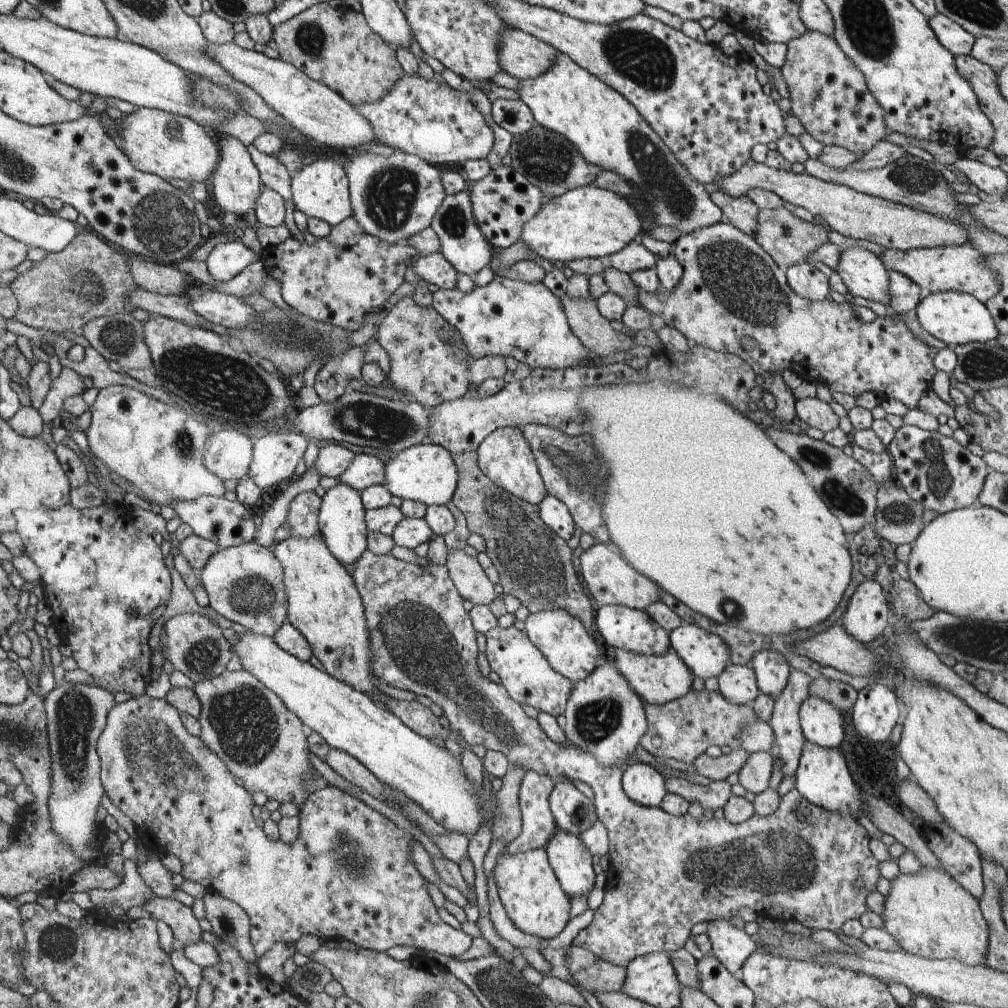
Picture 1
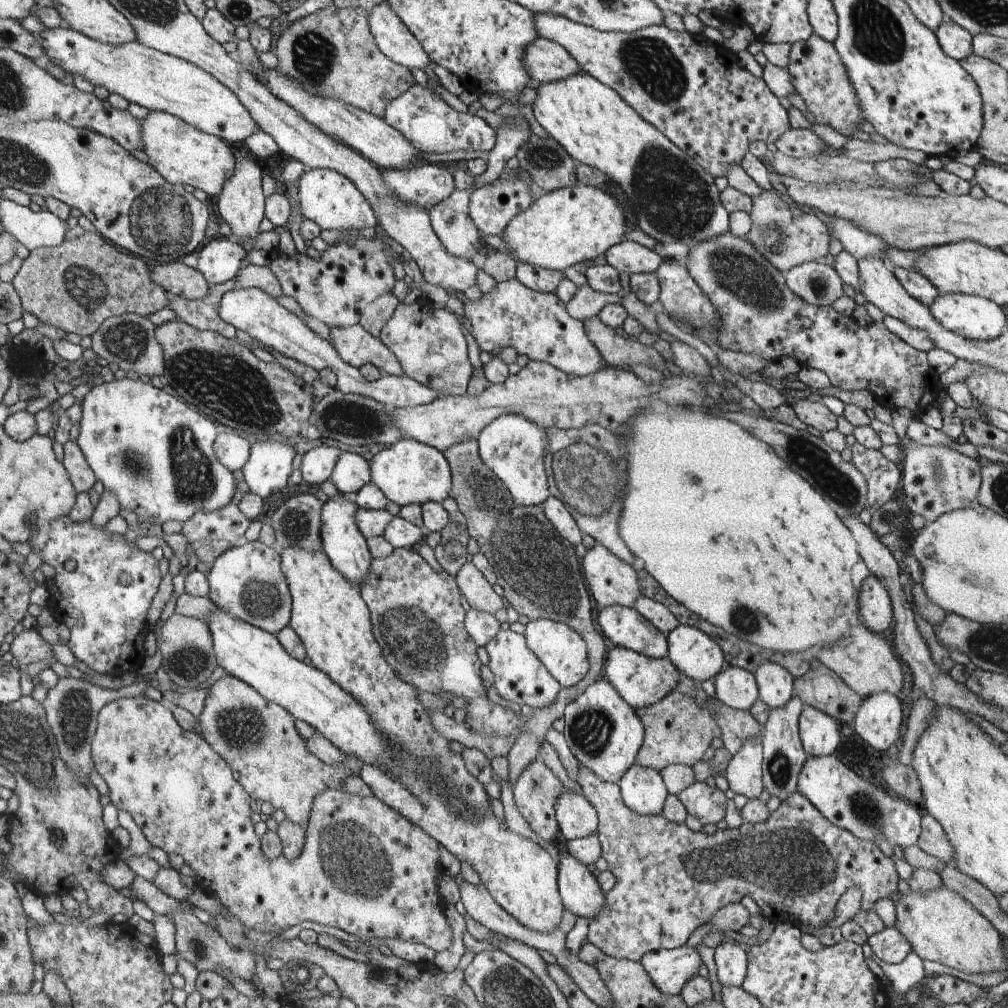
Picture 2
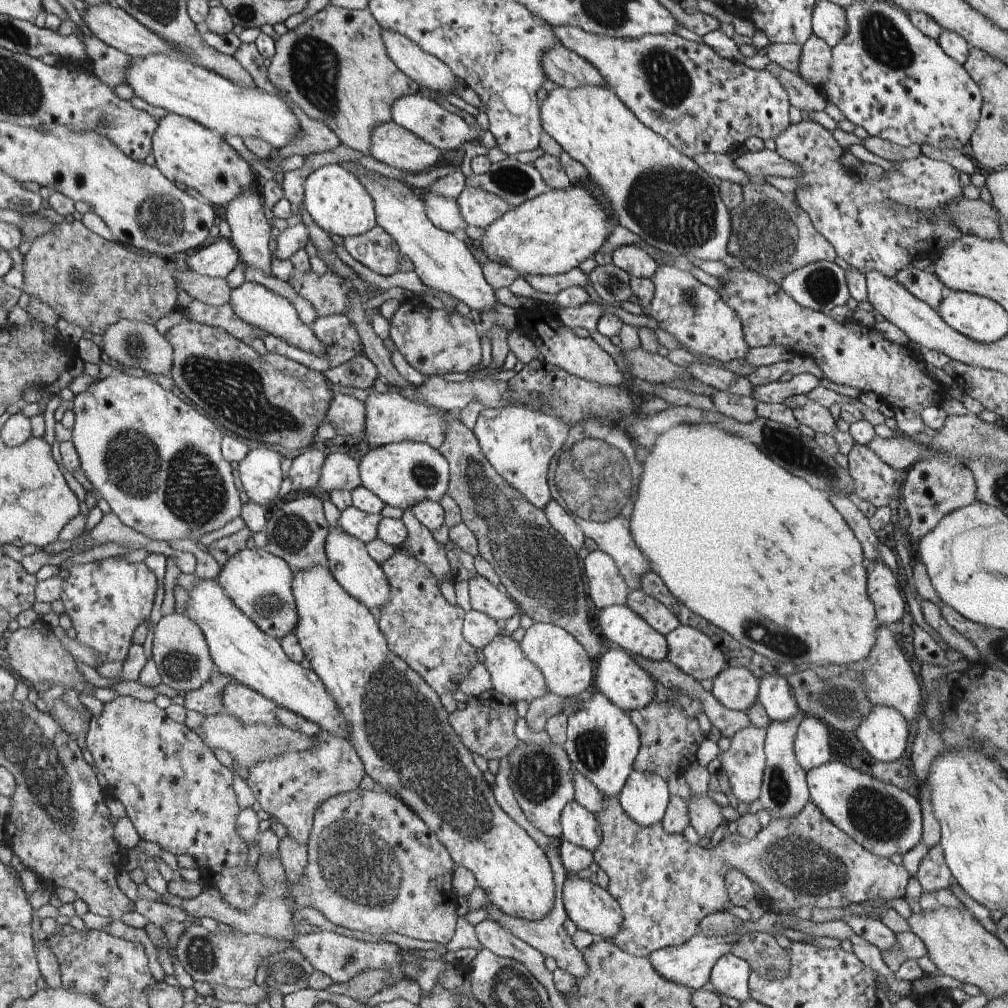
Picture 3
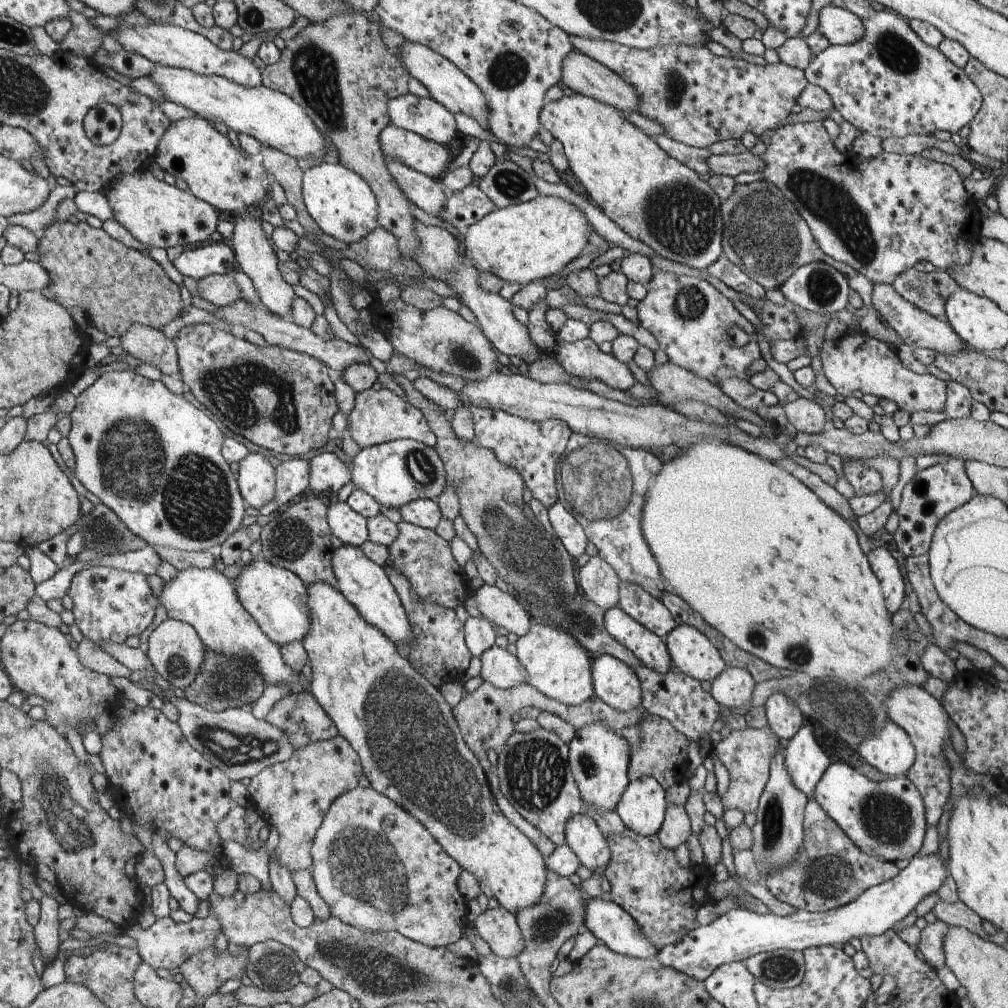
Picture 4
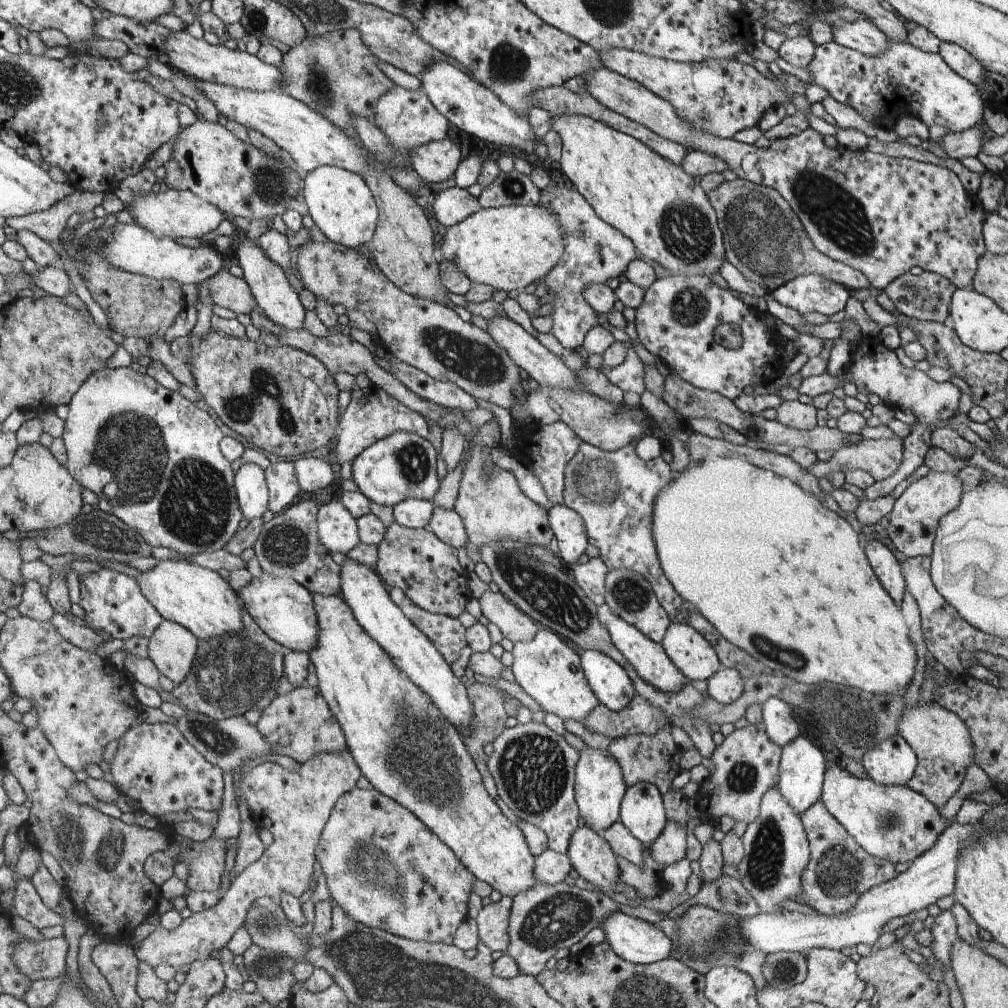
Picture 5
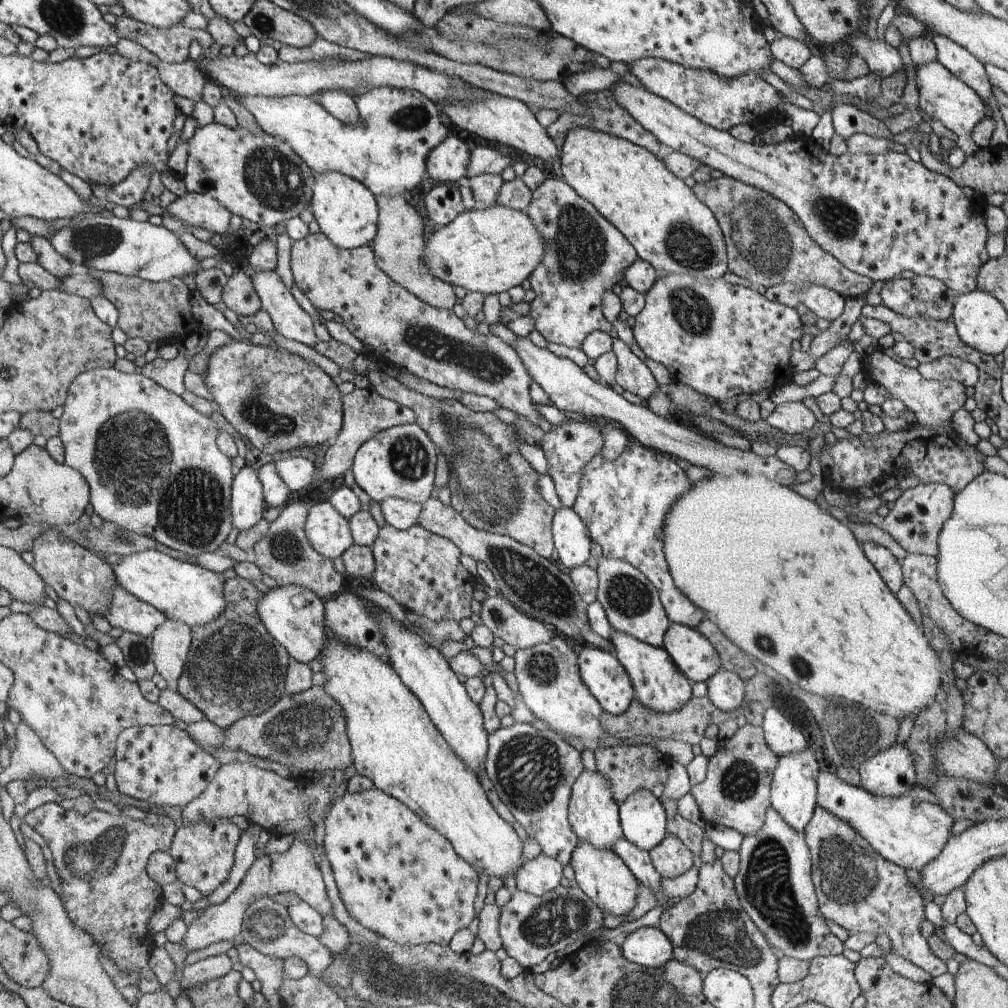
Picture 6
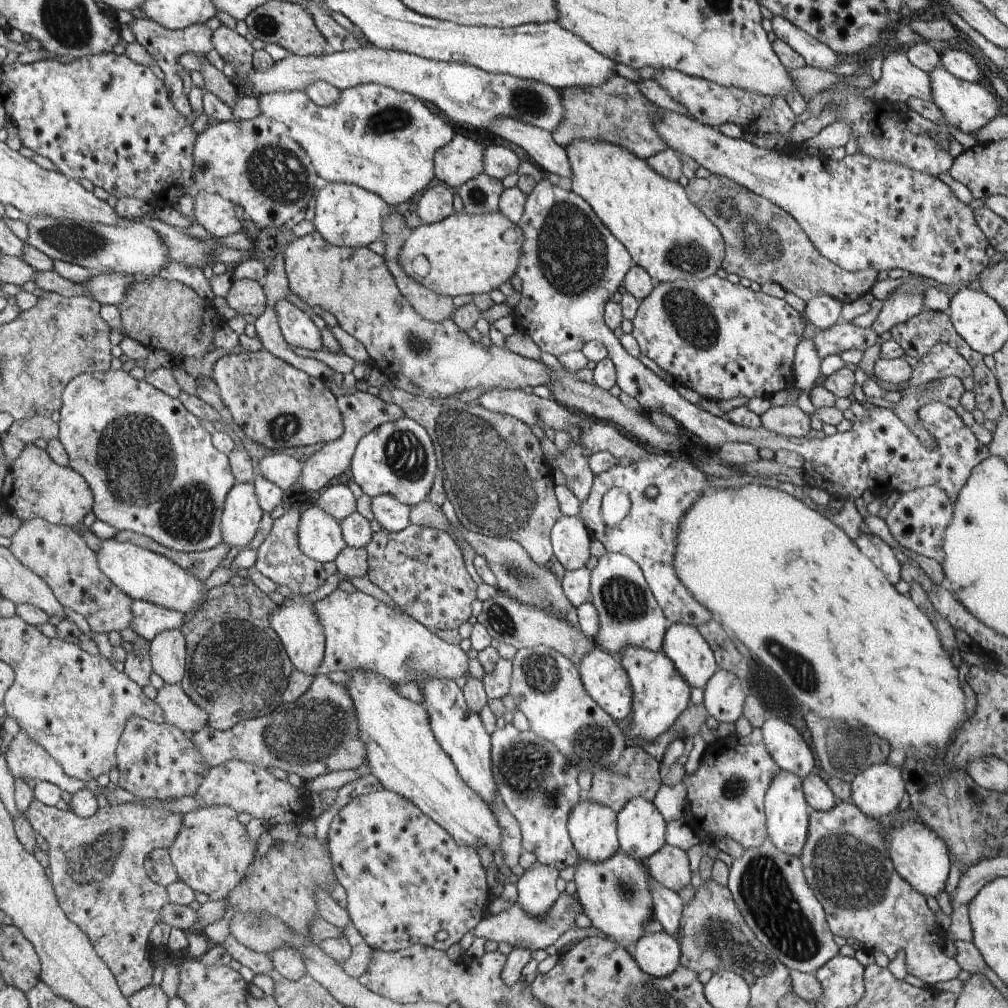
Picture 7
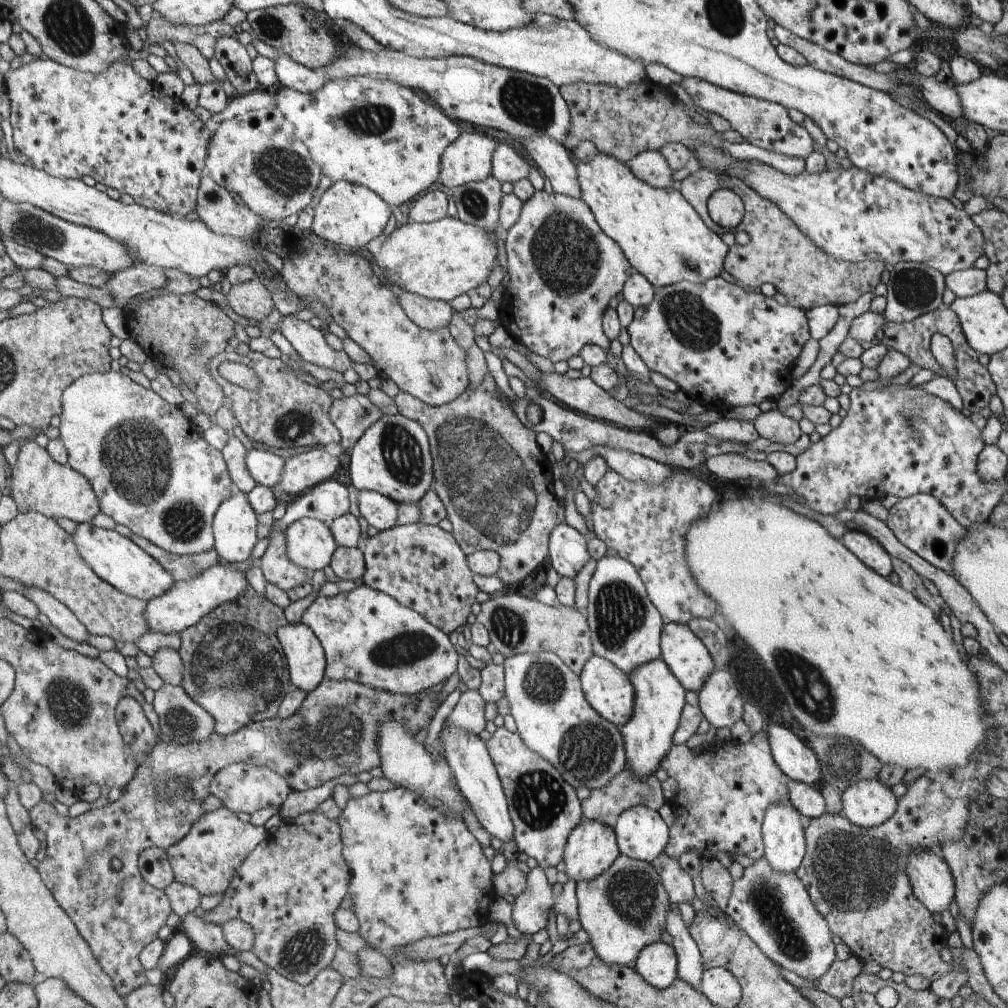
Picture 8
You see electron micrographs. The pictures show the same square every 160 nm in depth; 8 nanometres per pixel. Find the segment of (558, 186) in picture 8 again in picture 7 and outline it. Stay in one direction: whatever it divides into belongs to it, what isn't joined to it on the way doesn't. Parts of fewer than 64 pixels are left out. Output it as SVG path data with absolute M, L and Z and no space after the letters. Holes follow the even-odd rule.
M514 117L494 119L485 129L526 150L544 175L552 173L562 178L571 178L571 164L565 147L556 144L551 132Z

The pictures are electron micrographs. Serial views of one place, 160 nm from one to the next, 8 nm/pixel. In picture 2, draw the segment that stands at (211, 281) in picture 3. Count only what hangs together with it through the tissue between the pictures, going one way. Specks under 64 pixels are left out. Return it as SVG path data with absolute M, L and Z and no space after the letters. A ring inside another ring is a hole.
M182 261L151 264L151 279L166 292L192 300L205 297L210 287L198 268L188 267Z

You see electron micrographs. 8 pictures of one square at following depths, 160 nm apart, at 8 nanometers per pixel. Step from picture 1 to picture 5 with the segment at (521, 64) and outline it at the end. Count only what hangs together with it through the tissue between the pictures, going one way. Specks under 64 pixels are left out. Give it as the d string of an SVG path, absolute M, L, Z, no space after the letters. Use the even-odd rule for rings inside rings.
M604 65L586 71L582 77L585 90L606 108L648 127L653 133L683 144L688 151L706 151L725 160L740 179L776 189L801 219L816 250L865 274L871 287L884 291L895 278L914 266L945 276L957 288L972 286L977 260L987 251L983 237L986 211L949 168L909 158L889 157L866 149L852 151L841 150L839 146L829 148L824 145L820 133L812 127L796 135L771 140L767 148L761 149L735 138L723 139L692 129L676 114L669 102Z

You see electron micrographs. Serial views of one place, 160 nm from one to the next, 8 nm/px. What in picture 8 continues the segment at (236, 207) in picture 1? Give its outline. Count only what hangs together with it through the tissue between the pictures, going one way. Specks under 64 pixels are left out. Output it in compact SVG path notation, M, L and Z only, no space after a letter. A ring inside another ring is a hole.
M284 315L279 330L300 354L301 360L344 373L352 359L342 350L336 352L327 343L325 329L316 329L294 315Z

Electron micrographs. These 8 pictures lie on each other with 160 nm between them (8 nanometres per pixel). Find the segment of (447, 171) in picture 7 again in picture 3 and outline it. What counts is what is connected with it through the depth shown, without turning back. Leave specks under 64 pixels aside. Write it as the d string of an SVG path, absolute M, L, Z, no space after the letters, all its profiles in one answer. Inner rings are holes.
M392 120L377 124L371 132L369 154L407 174L422 173L434 167L440 151Z

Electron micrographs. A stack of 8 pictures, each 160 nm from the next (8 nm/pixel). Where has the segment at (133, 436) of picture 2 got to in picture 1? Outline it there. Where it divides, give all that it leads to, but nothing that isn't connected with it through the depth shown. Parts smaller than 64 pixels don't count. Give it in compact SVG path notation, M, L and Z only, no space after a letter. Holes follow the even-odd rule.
M110 385L99 390L91 410L92 422L85 432L91 452L104 462L111 472L116 472L118 476L134 484L152 502L171 506L177 500L190 501L201 496L224 496L222 479L212 474L203 463L204 442L208 438L209 428L185 410L180 410L176 404L167 405L128 385Z

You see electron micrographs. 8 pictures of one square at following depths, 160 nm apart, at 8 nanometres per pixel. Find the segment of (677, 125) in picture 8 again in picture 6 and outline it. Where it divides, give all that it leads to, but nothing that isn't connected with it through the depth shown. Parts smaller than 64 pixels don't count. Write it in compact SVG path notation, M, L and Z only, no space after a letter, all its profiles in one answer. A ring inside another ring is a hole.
M612 87L604 89L597 93L587 93L584 96L580 96L581 101L584 101L589 108L582 115L574 115L570 112L566 112L563 115L558 116L554 123L546 125L547 133L556 146L560 149L565 141L566 132L568 132L572 126L574 127L590 127L602 132L613 134L614 136L629 140L647 151L653 152L656 156L658 150L660 150L661 142L651 133L648 132L639 122L636 122L627 110L624 110L613 97Z

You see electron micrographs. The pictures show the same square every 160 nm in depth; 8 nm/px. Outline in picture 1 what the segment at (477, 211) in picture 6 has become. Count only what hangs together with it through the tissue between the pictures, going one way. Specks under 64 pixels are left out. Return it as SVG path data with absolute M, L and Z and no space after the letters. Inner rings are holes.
M595 184L578 187L551 198L525 225L521 240L548 261L568 262L577 258L599 258L620 252L644 233L642 221L625 197Z

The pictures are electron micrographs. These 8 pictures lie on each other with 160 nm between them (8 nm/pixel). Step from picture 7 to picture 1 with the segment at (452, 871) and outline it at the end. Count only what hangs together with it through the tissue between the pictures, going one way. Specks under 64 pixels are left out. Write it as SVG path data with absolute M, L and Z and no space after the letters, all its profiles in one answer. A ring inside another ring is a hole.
M145 694L133 696L123 703L115 703L108 711L106 726L97 742L97 753L101 760L103 789L110 802L113 802L114 806L118 806L134 822L137 829L136 837L142 840L145 845L155 849L161 856L167 854L176 855L176 858L179 858L180 862L182 862L181 874L185 880L202 884L208 891L221 894L228 900L239 904L242 910L246 912L251 922L250 940L257 960L266 955L275 944L290 942L295 944L298 938L302 936L302 922L304 922L304 934L310 932L310 928L312 928L312 934L318 932L319 938L344 938L344 941L353 942L358 948L372 949L378 952L385 952L392 946L405 944L406 946L414 946L423 954L432 951L439 955L460 958L470 948L473 938L462 929L450 928L438 916L436 906L432 904L432 900L430 900L430 896L426 892L426 879L422 878L422 874L418 874L419 869L415 867L411 860L411 844L416 841L415 838L408 832L398 828L394 822L384 817L380 812L366 805L358 797L330 784L310 793L299 810L297 839L293 843L284 843L282 840L272 841L264 832L264 824L256 824L256 812L252 812L252 808L256 808L256 796L252 796L252 793L244 788L244 783L236 778L236 775L227 768L227 765L219 756L216 756L216 753L213 753L207 747L207 744L204 744L199 734L192 736L187 731L179 709L164 699L158 700L156 696L147 696Z

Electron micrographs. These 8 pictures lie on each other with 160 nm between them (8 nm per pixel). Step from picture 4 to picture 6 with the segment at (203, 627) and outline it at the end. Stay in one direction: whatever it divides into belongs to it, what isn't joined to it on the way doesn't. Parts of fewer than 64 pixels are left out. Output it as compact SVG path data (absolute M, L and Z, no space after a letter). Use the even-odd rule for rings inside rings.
M154 549L123 556L114 571L117 582L128 592L155 605L168 619L182 621L190 628L214 622L227 608L224 584L218 573Z

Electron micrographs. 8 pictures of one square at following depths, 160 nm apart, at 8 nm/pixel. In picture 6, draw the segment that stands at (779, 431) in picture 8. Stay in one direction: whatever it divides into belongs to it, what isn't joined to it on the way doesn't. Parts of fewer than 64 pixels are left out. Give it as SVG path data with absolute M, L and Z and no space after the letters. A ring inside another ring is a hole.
M790 401L775 405L774 412L765 421L770 426L779 428L783 434L805 437L810 429L816 424L816 416L802 401Z

